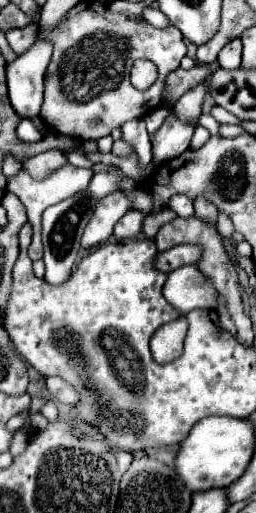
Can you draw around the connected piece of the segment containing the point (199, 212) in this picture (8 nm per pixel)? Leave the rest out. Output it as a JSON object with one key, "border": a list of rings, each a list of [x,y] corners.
{"border":[[[198,198],[198,200],[194,200],[194,212],[196,212],[196,216],[198,218],[202,218],[204,222],[216,222],[216,214],[218,214],[218,210],[214,208],[214,204],[210,204],[208,200],[202,200],[202,198]]]}

